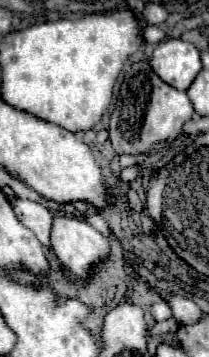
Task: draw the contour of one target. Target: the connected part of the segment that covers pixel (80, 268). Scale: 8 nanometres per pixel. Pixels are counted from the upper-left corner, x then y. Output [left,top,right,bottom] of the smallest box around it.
[50,216,110,280]

